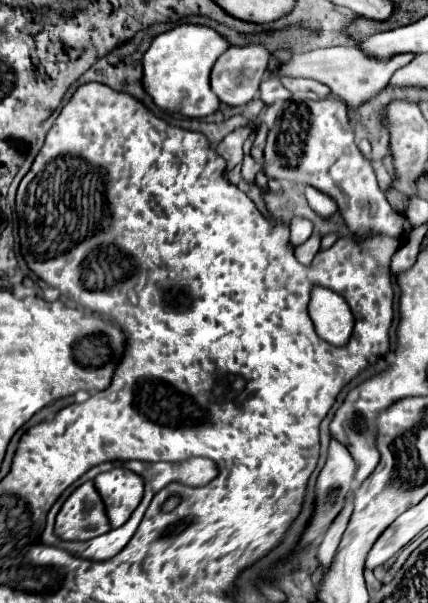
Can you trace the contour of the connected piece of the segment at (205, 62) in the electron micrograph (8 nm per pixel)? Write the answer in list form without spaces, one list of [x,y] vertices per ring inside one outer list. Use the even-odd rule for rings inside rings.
[[[178,24],[158,34],[144,54],[144,88],[154,104],[180,112],[188,118],[204,118],[218,110],[218,98],[210,88],[210,70],[218,56],[230,48],[230,42],[206,24]]]

